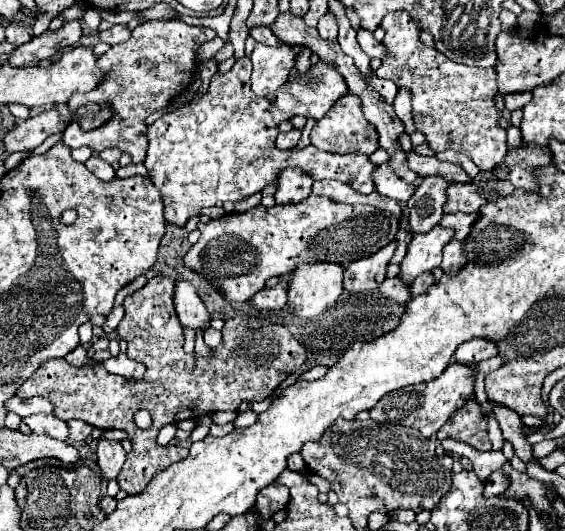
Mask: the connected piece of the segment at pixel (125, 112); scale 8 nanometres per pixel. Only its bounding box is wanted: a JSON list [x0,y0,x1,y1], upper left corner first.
[62,19,214,163]

